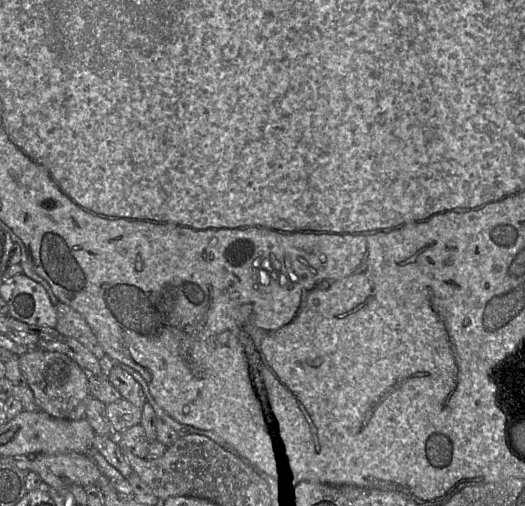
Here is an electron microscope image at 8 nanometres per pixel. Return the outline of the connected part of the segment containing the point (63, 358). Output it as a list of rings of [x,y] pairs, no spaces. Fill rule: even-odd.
[[[37,348],[21,355],[19,363],[39,410],[58,419],[85,419],[87,404],[93,396],[89,390],[89,374],[76,361],[66,354]]]

